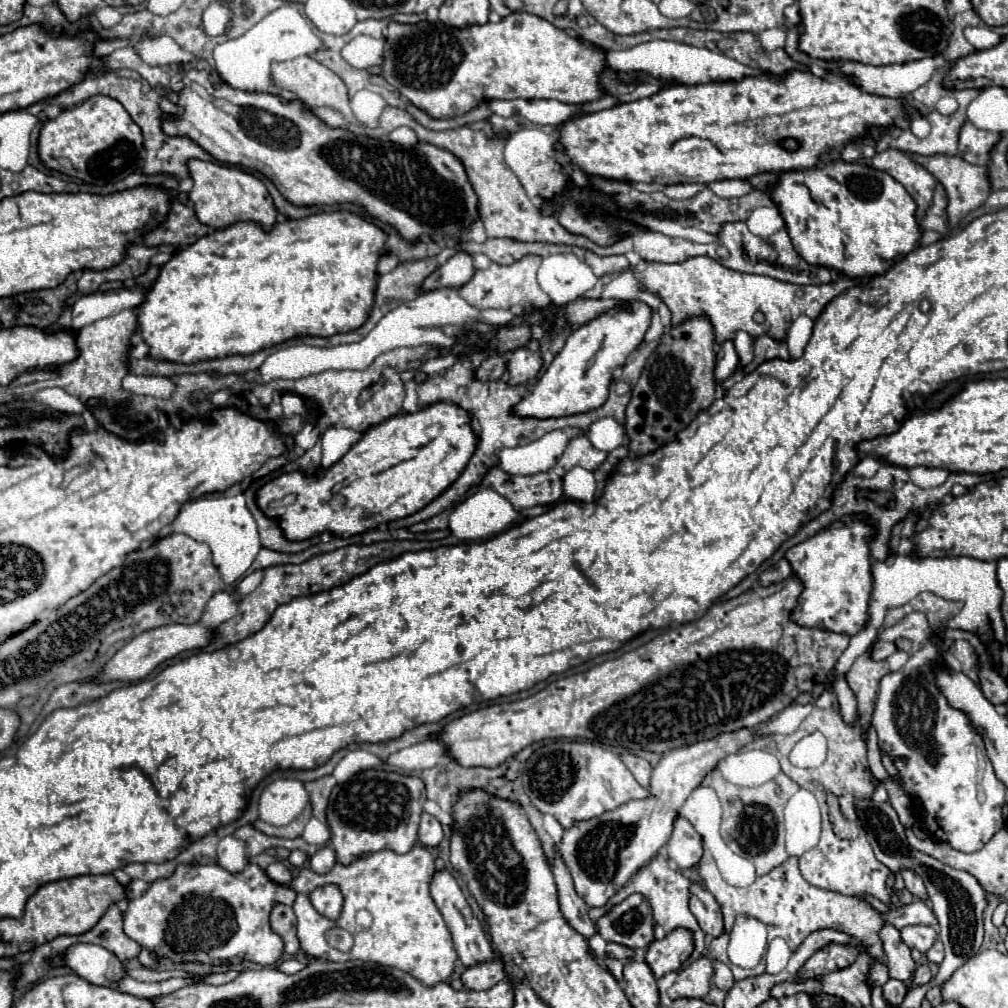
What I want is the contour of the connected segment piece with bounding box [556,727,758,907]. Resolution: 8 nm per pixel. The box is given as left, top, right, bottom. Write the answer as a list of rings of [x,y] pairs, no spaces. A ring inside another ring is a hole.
[[[736,729],[730,733],[720,733],[714,739],[704,739],[686,747],[676,747],[664,753],[658,765],[652,769],[650,797],[642,801],[628,801],[614,811],[608,811],[596,819],[576,823],[564,831],[562,843],[556,851],[564,857],[576,885],[576,893],[584,899],[588,907],[604,907],[608,899],[620,891],[630,877],[648,865],[658,851],[668,843],[672,835],[672,821],[678,809],[686,801],[688,793],[700,785],[700,781],[730,753],[740,751],[758,735],[748,729]]]

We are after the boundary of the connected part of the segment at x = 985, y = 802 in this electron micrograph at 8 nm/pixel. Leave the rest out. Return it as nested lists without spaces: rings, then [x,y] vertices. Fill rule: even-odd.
[[[938,641],[936,645],[928,643],[908,659],[902,671],[884,675],[872,725],[878,733],[880,751],[894,759],[902,775],[902,787],[920,801],[928,835],[936,839],[938,825],[942,841],[958,851],[974,853],[1004,827],[1002,805],[1006,803],[1006,785],[994,775],[982,737],[972,729],[968,715],[952,709],[936,689],[934,663],[938,659]],[[902,755],[908,761],[896,761]]]

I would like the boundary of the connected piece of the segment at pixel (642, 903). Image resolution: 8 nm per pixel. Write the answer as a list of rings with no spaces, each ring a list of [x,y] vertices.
[[[634,893],[610,913],[600,917],[598,933],[608,943],[626,945],[630,949],[644,949],[654,941],[654,919],[646,897]]]

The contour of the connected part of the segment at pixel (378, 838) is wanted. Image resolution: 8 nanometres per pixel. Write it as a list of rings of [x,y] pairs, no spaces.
[[[368,769],[342,785],[336,785],[330,795],[326,819],[330,827],[330,843],[336,851],[336,861],[350,865],[364,853],[376,853],[390,849],[396,853],[408,853],[416,843],[422,803],[426,801],[426,789],[420,777],[400,775],[392,771]]]

